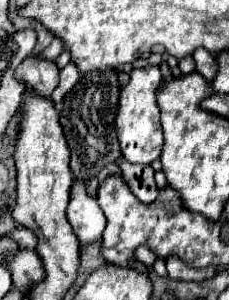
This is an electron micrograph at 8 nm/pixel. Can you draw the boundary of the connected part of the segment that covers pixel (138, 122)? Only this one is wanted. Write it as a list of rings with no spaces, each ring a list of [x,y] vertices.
[[[158,66],[134,68],[130,74],[130,82],[120,90],[118,112],[116,112],[116,136],[122,148],[122,156],[132,164],[152,164],[162,150],[162,126],[160,114],[156,106],[154,90],[162,82],[162,74]]]

